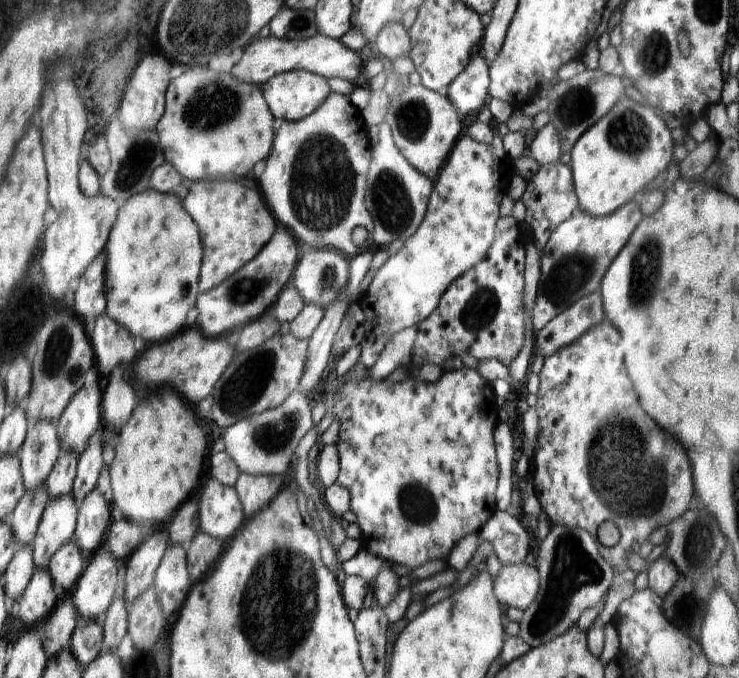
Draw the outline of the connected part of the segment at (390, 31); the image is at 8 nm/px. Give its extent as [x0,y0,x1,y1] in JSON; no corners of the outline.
[374,22,412,63]

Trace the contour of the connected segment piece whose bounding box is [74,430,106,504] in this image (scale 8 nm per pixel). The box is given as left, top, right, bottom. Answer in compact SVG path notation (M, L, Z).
M102 430L92 438L88 450L79 457L79 473L76 477L74 494L77 496L77 502L84 502L96 488L98 480L106 468L104 462L104 442L102 441Z

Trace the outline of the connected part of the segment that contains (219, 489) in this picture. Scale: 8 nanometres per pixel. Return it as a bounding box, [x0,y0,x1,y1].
[198,478,244,538]

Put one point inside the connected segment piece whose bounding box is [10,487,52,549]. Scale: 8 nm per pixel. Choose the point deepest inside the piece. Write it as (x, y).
(26, 520)

